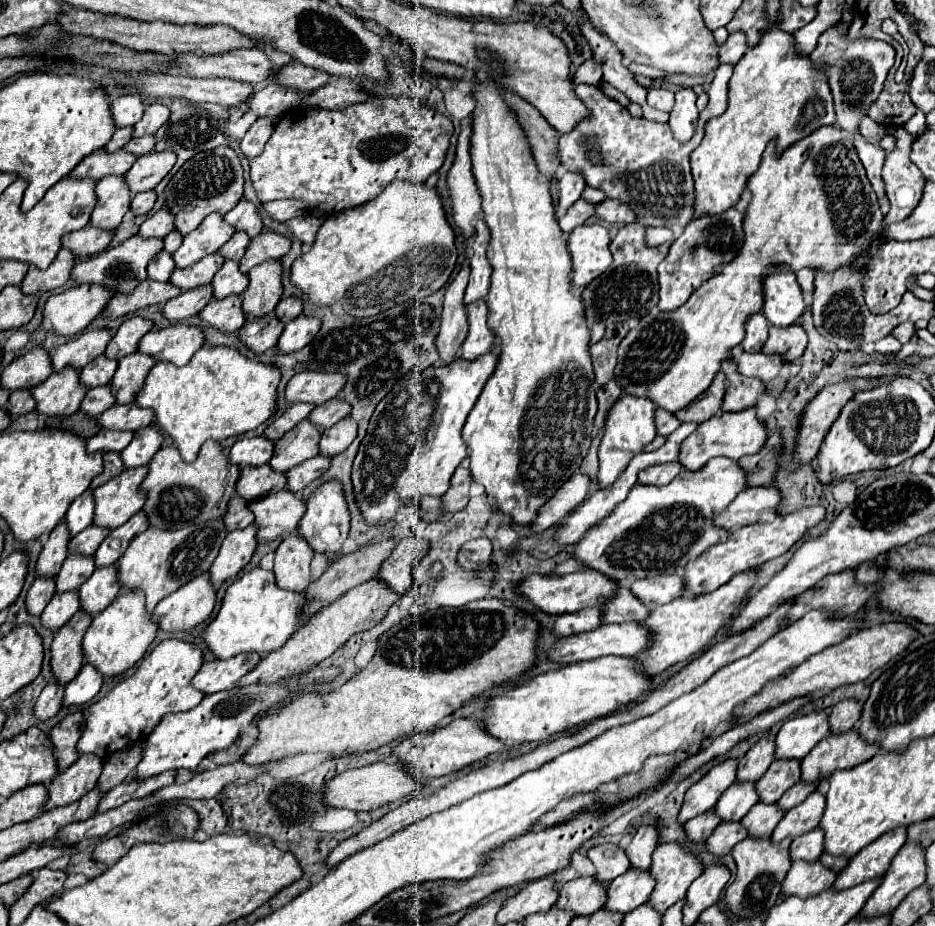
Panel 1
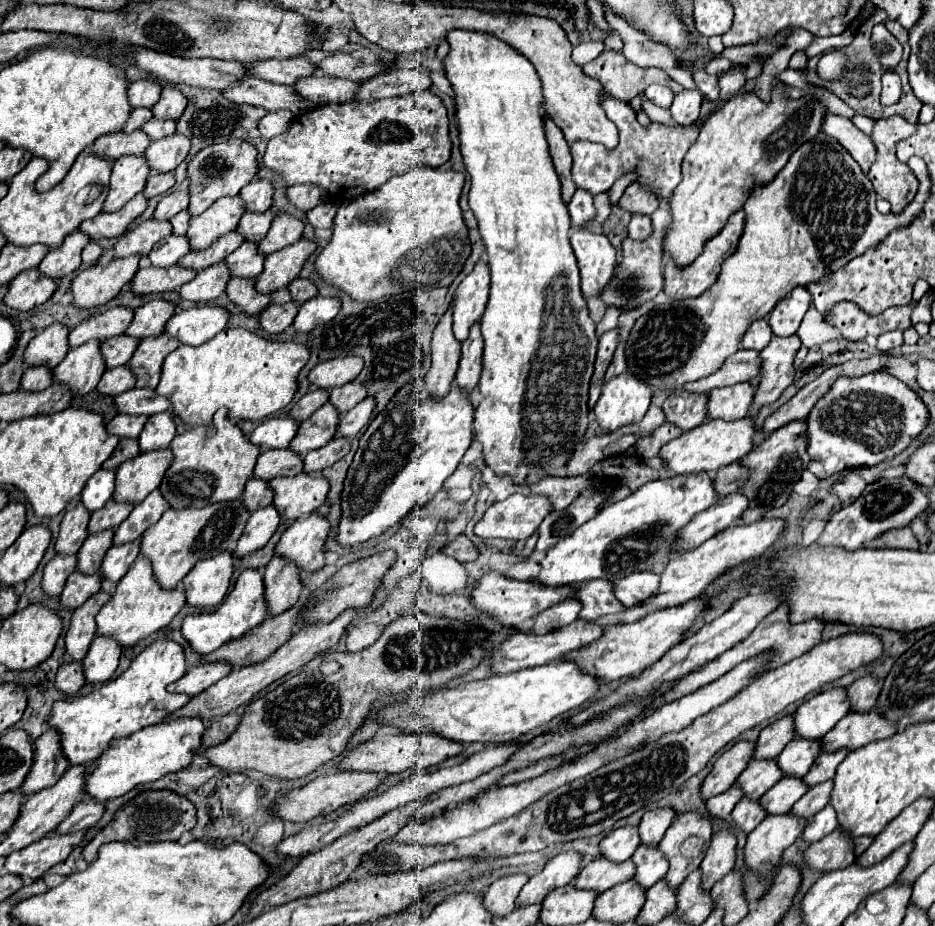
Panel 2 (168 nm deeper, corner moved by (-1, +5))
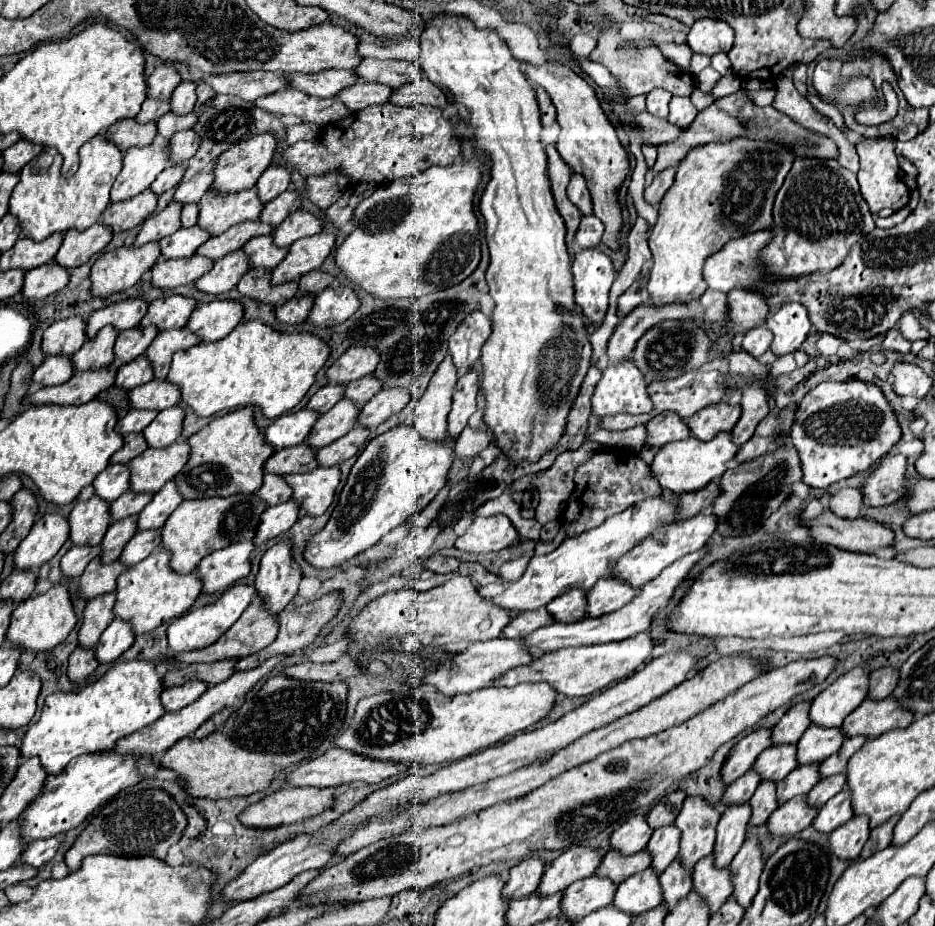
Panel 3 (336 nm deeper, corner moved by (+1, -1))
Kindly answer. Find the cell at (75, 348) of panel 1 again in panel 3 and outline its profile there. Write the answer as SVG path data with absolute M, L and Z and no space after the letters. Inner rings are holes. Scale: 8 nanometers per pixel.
M130 298L130 300L122 300L122 302L116 302L116 304L110 304L110 306L102 308L102 310L96 310L86 320L86 338L92 340L98 334L100 328L110 326L110 324L118 332L136 328L138 322L144 318L146 308L148 308L148 304L144 300Z

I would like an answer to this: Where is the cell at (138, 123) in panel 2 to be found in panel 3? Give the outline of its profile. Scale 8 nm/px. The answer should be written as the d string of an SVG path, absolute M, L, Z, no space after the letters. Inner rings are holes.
M144 100L142 110L136 116L136 122L146 124L146 122L156 122L160 116L164 116L166 112L170 112L170 104L168 102L158 102L158 100Z

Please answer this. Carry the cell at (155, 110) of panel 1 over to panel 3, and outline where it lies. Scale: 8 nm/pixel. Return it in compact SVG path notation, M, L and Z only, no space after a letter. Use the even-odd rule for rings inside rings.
M182 82L176 86L176 90L172 92L170 98L170 110L174 114L190 114L196 102L196 84L194 82Z

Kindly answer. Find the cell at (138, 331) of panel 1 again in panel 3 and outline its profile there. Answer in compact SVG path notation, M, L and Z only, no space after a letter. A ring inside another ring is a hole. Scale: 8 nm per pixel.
M166 296L166 298L154 300L148 306L148 312L138 324L138 328L156 326L158 332L164 332L170 328L184 328L184 324L188 322L194 310L194 304L196 302L186 296Z

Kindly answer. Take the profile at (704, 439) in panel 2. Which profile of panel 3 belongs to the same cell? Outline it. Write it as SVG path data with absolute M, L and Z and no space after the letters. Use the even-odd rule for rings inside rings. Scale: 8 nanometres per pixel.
M720 432L710 442L702 442L702 440L694 438L694 436L690 436L686 440L670 442L666 446L662 446L658 450L658 454L654 456L654 462L652 462L650 470L658 478L660 486L670 494L682 494L682 492L688 492L688 490L700 490L708 482L718 480L728 470L728 466L732 464L738 450L740 448L734 444L732 432Z

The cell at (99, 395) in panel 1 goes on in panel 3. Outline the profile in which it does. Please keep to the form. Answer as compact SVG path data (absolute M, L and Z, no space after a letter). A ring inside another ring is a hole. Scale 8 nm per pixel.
M138 356L130 364L124 364L116 370L114 386L124 388L124 390L132 390L136 386L150 382L152 378L154 378L154 374L150 370L150 362L146 362L146 356Z

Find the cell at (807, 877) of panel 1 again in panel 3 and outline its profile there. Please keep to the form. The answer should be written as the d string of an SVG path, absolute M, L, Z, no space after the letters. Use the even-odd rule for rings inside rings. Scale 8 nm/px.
M852 818L842 828L836 828L828 838L828 854L840 860L856 860L870 834L866 818Z

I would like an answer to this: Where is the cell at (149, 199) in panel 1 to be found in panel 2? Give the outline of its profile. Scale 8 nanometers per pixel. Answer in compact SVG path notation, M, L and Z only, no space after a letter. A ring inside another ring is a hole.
M164 172L164 174L152 174L146 182L144 188L144 196L146 198L154 198L158 194L168 192L174 186L174 174L172 172Z

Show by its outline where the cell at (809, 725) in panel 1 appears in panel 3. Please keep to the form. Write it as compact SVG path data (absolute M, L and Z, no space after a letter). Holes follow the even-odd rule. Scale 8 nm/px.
M854 668L820 692L810 706L812 724L828 728L842 726L844 718L866 698L868 674L866 668Z

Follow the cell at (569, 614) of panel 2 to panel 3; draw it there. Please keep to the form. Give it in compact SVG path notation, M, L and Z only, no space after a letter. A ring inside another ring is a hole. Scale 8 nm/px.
M542 606L536 610L524 610L524 612L514 612L510 626L506 626L506 630L502 632L506 638L526 638L526 634L552 624L554 616Z

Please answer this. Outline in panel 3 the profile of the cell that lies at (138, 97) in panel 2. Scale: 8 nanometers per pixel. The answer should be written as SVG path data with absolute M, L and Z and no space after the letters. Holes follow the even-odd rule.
M160 66L146 78L146 96L154 100L168 100L174 86L180 84L178 70L172 66Z

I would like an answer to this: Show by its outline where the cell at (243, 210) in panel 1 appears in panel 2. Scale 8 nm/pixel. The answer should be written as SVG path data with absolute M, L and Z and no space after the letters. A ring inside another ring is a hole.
M252 180L248 186L240 190L240 198L246 202L246 210L250 212L264 212L272 206L274 184L270 180Z

